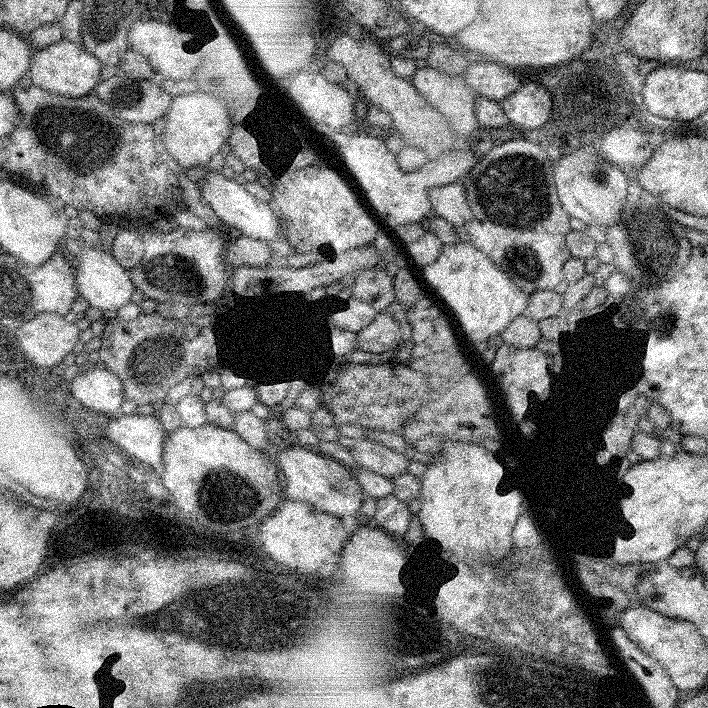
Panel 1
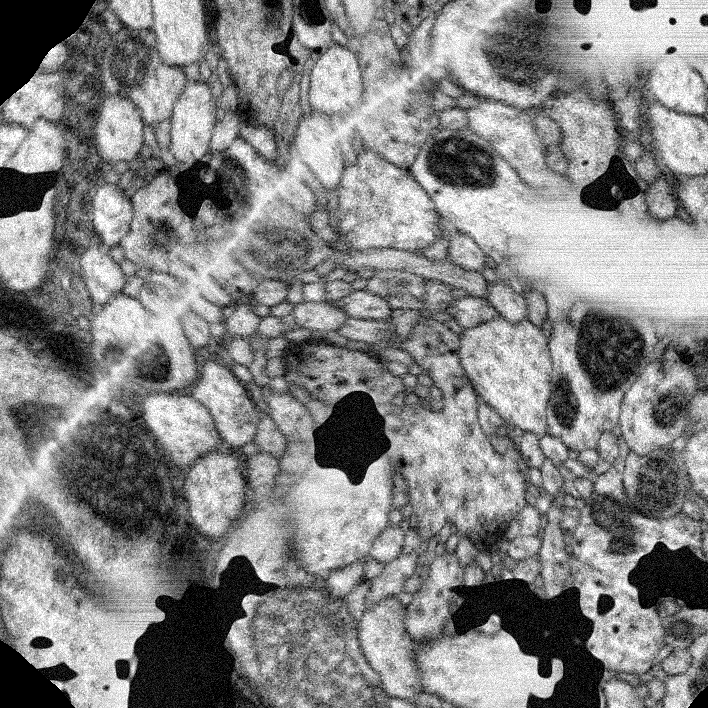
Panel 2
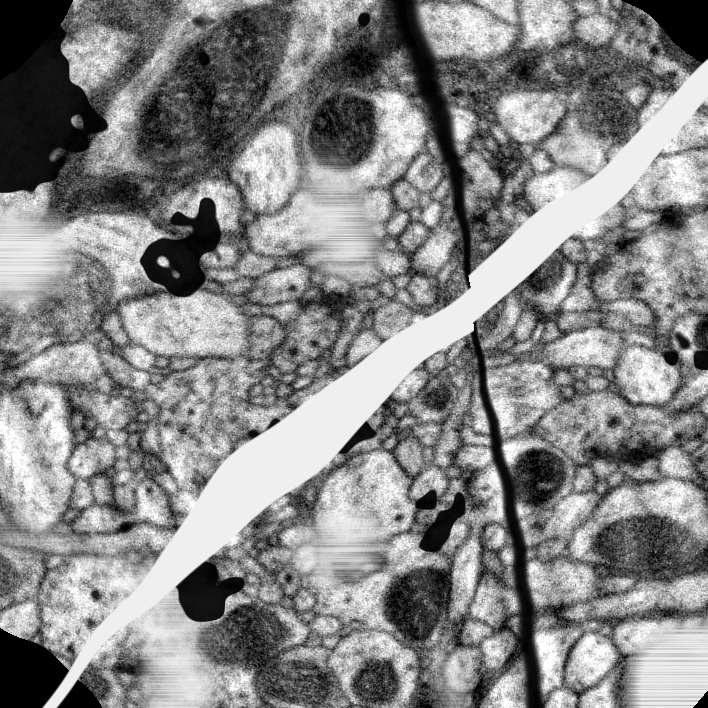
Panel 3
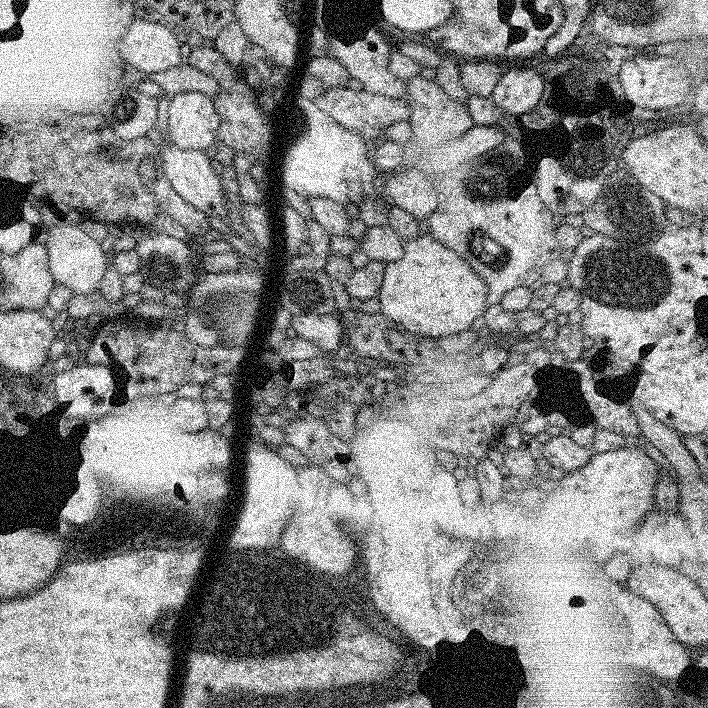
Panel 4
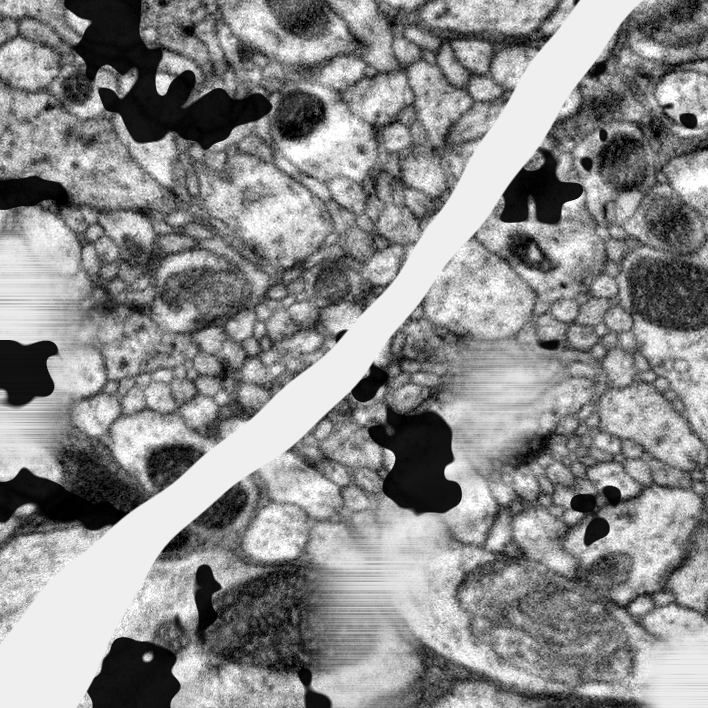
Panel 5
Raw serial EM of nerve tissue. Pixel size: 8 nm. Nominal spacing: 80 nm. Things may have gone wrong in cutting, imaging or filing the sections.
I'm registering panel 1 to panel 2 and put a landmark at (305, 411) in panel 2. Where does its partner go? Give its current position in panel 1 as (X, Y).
(377, 439)

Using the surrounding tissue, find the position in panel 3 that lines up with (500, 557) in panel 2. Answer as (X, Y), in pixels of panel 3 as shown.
(136, 470)

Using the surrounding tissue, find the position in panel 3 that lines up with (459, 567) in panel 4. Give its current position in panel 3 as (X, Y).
(118, 285)

